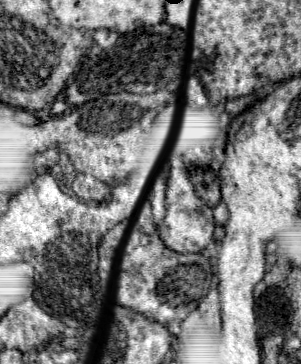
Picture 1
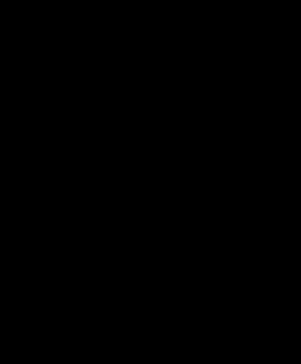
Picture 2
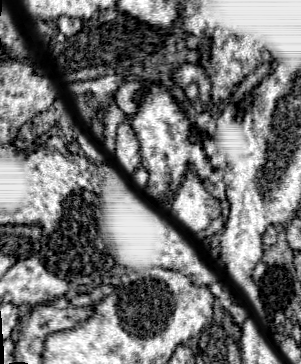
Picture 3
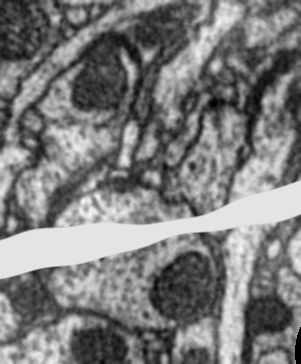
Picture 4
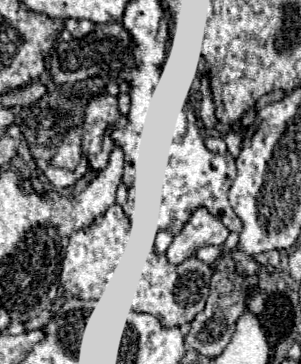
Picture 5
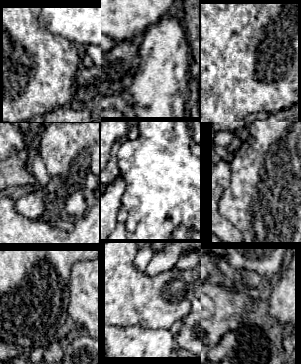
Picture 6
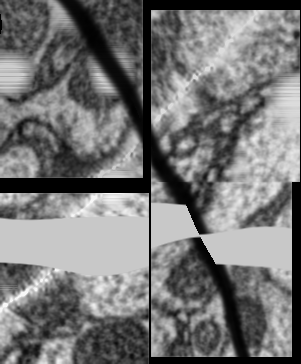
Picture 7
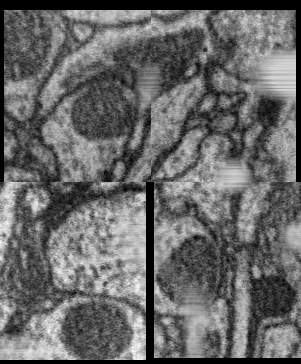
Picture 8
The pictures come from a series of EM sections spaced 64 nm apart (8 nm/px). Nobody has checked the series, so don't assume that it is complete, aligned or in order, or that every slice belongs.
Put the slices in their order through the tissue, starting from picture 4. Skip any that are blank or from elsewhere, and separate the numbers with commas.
4, 8, 7, 1, 3, 5, 6

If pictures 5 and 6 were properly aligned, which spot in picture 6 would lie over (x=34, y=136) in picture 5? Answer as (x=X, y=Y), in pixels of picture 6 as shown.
(x=46, y=158)

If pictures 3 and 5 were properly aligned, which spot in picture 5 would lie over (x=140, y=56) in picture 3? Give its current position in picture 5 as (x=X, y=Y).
(x=138, y=68)

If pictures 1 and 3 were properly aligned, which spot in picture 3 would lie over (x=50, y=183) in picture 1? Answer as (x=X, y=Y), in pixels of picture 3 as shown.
(x=57, y=140)

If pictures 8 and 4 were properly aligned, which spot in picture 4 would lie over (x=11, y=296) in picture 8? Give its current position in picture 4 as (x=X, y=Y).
(x=15, y=312)

